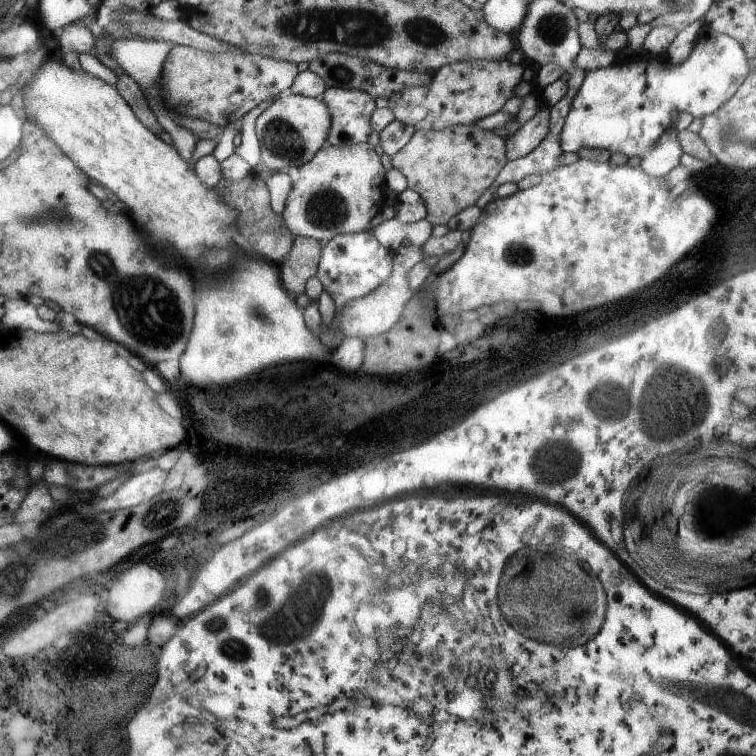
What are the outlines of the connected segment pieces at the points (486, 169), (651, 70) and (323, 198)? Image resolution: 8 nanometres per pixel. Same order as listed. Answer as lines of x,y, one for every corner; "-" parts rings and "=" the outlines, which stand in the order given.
453,125
441,130
415,129
405,146
390,156
393,169
405,178
407,188
416,192
424,202
426,215
424,219
435,225
445,225
447,221
463,208
480,204
488,196
488,188
505,163
506,142
490,130
481,130
473,125
=
707,30
707,35
699,38
692,50
678,65
667,61
666,56
637,54
633,60
616,60
609,66
584,71
583,80
564,116
559,133
560,149
563,153
574,153
580,148
605,149
621,152
627,158
643,158
654,142
663,134
669,124
669,114
686,112
694,117
702,117
720,108
743,84
750,72
747,55
740,42
725,33
=
368,143
351,148
328,144
297,170
300,176
292,182
281,212
284,223
295,237
309,237
323,246
334,236
365,231
371,218
385,204
386,170
380,163
380,156

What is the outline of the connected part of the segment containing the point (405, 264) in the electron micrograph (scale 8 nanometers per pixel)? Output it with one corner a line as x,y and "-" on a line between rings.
399,245
395,248
394,254
393,273
387,281
375,288
373,292
347,302
343,308
338,308
336,328
345,337
372,337
385,332
399,320
404,306
413,294
406,279
407,271
419,260
423,260
424,256
420,247
415,245

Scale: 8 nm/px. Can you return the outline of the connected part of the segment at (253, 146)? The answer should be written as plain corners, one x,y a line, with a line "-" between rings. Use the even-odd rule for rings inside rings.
276,94
275,96
260,101
259,104
256,104
241,117
239,133
240,144
233,149
233,153
241,160
245,161
250,166
251,170
260,162
260,146
256,137
257,134
254,130
255,120
274,100
281,96
282,94

